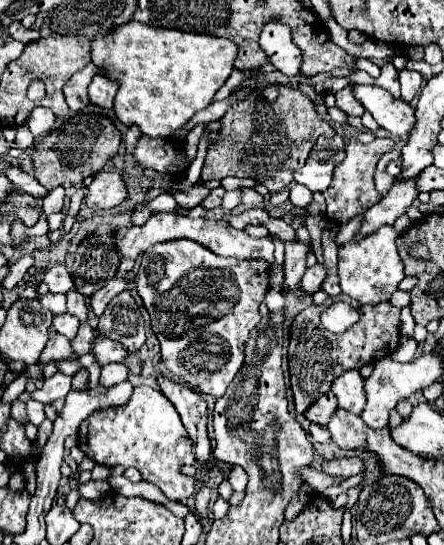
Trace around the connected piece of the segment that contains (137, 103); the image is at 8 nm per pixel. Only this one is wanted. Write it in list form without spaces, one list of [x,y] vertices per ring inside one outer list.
[[[135,20],[115,26],[107,32],[95,34],[91,42],[91,58],[103,76],[119,82],[119,92],[115,96],[115,116],[125,126],[139,126],[141,134],[151,138],[169,138],[179,130],[189,118],[211,104],[217,90],[225,84],[233,72],[233,60],[237,56],[237,44],[225,38],[215,38],[207,34],[181,32],[169,28],[153,28],[139,24]]]

